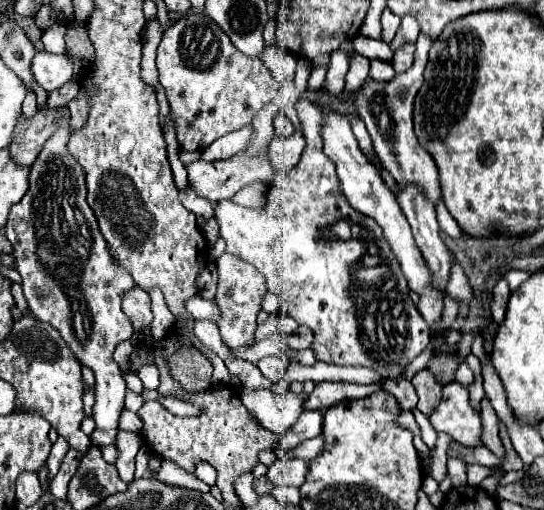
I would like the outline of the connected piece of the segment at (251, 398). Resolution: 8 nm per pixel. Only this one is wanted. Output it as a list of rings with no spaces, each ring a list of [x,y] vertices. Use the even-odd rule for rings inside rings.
[[[306,381],[303,383],[303,392],[299,395],[295,393],[285,393],[285,395],[275,395],[269,389],[261,391],[241,391],[241,401],[243,405],[255,413],[259,423],[273,431],[275,435],[287,435],[287,431],[297,423],[303,403],[313,391],[315,383]]]

